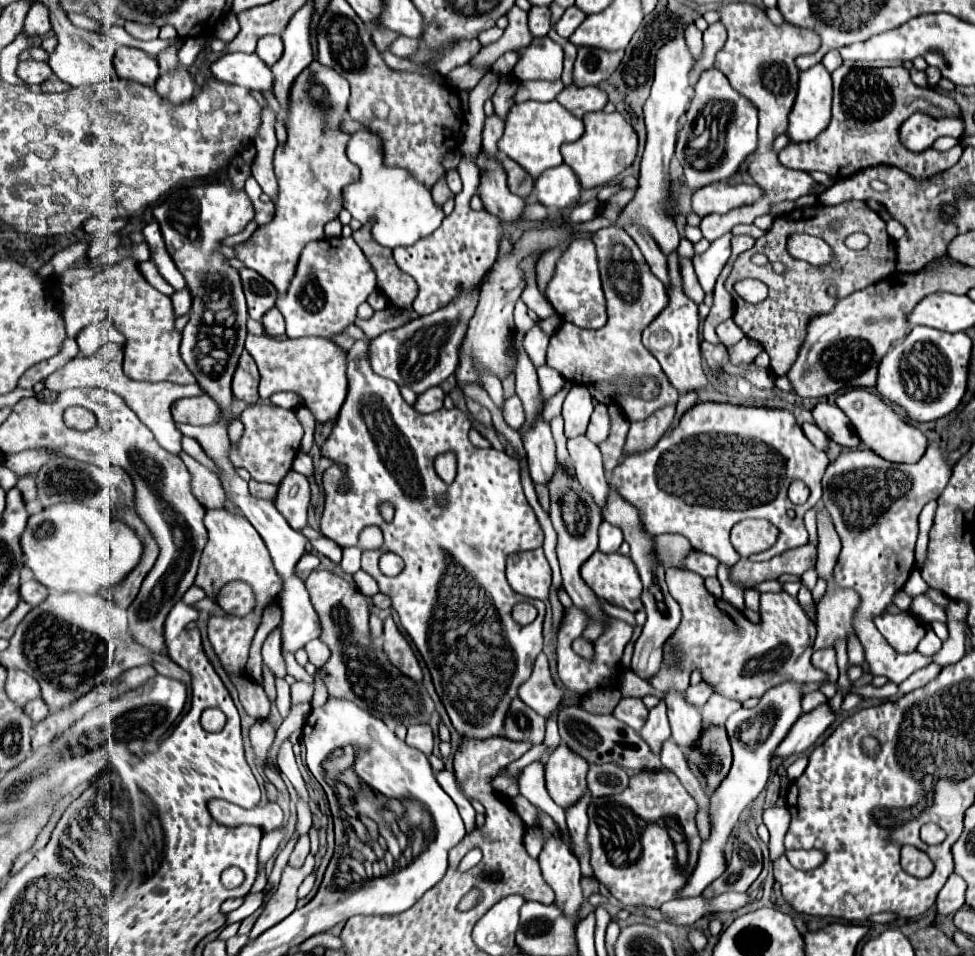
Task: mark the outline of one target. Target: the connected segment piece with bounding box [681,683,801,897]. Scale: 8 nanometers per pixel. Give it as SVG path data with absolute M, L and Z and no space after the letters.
M781 683L773 689L769 689L757 707L753 709L739 709L735 711L727 723L727 735L733 747L733 767L727 775L727 779L717 787L717 791L711 795L711 839L703 843L699 853L699 865L693 873L693 879L685 885L681 891L681 897L695 897L701 895L703 889L713 883L723 871L725 871L725 859L723 859L723 847L727 837L733 831L733 825L737 823L739 815L745 807L751 805L751 801L765 789L771 773L773 773L773 755L775 749L781 745L781 741L787 737L789 729L801 715L801 685L799 683Z

